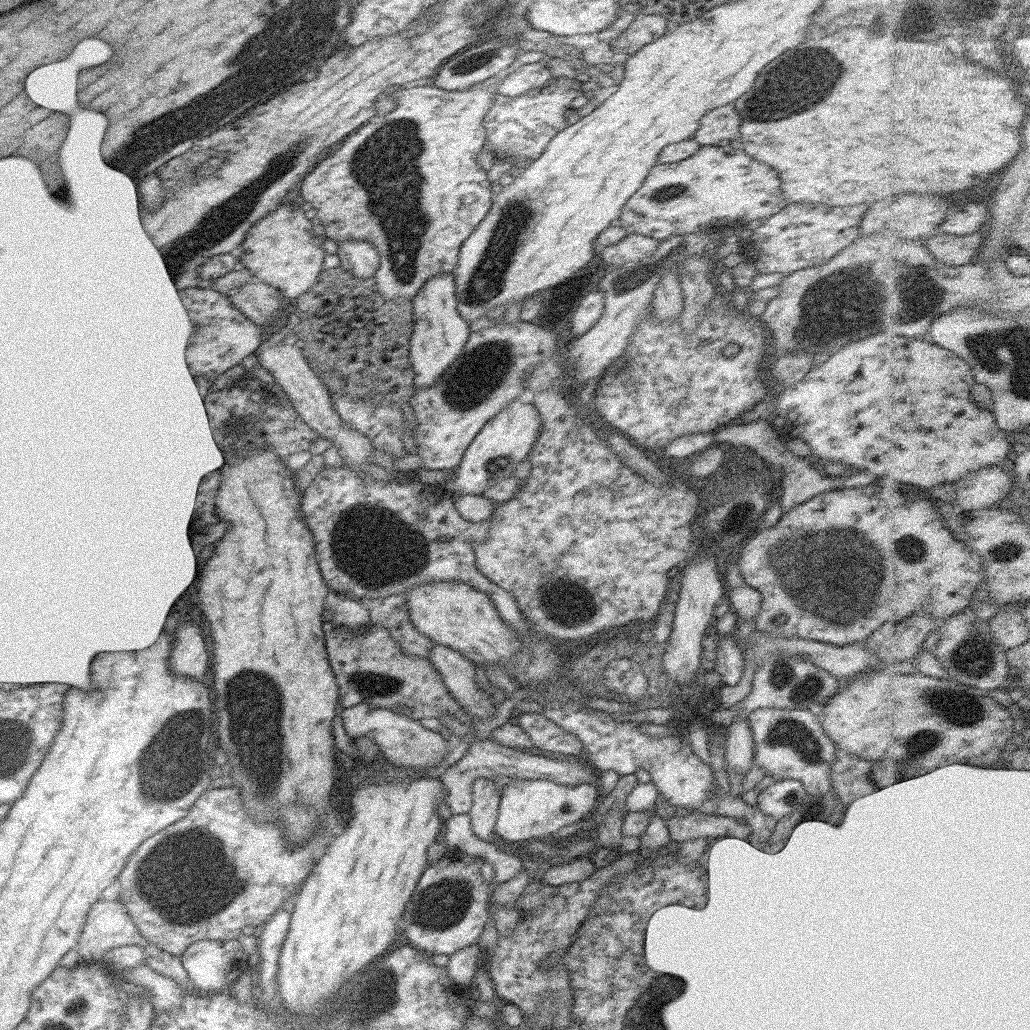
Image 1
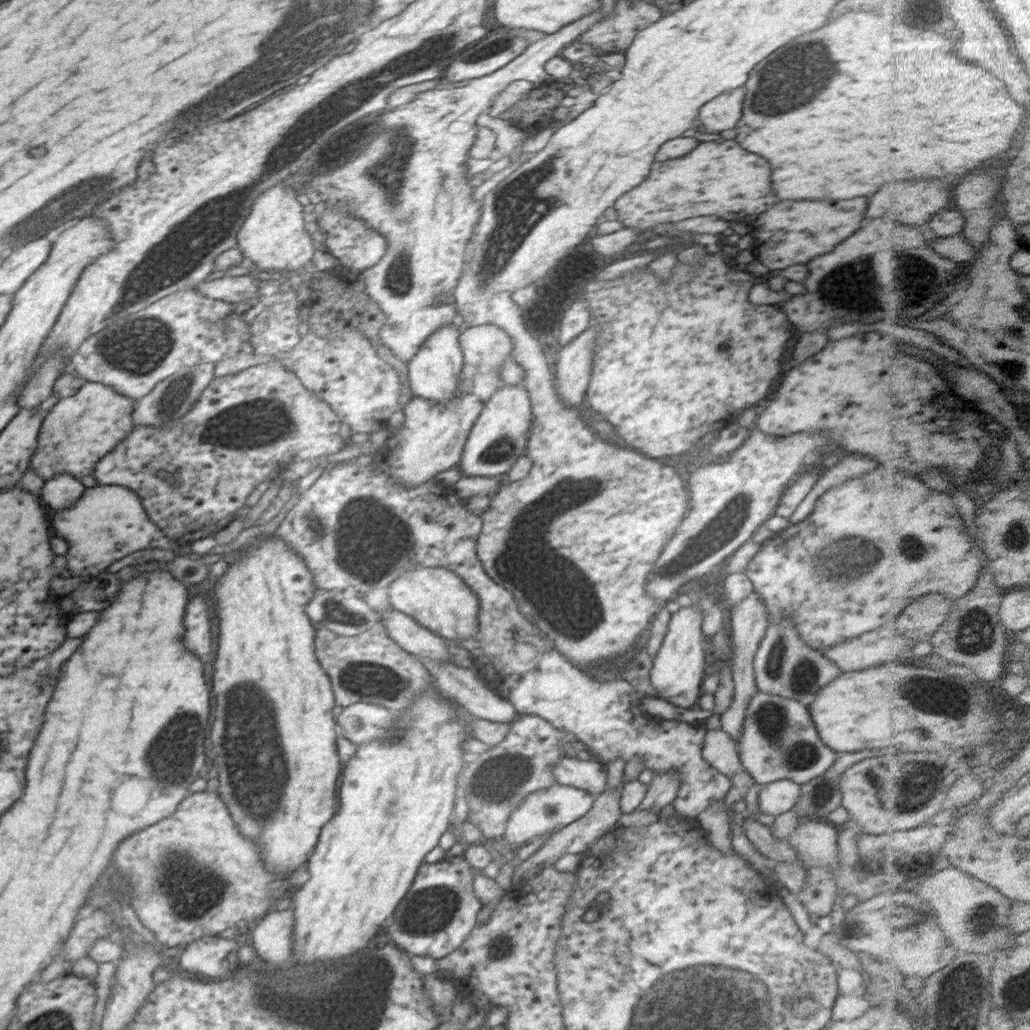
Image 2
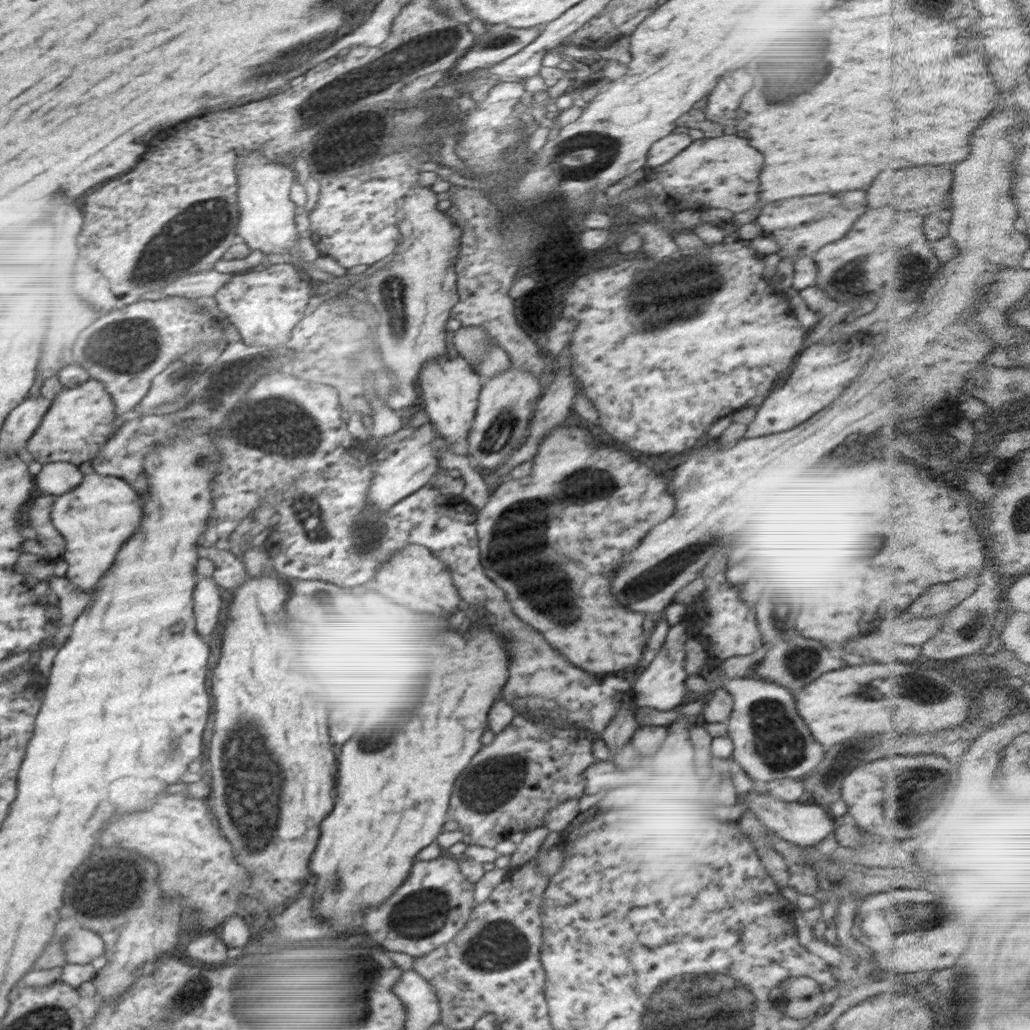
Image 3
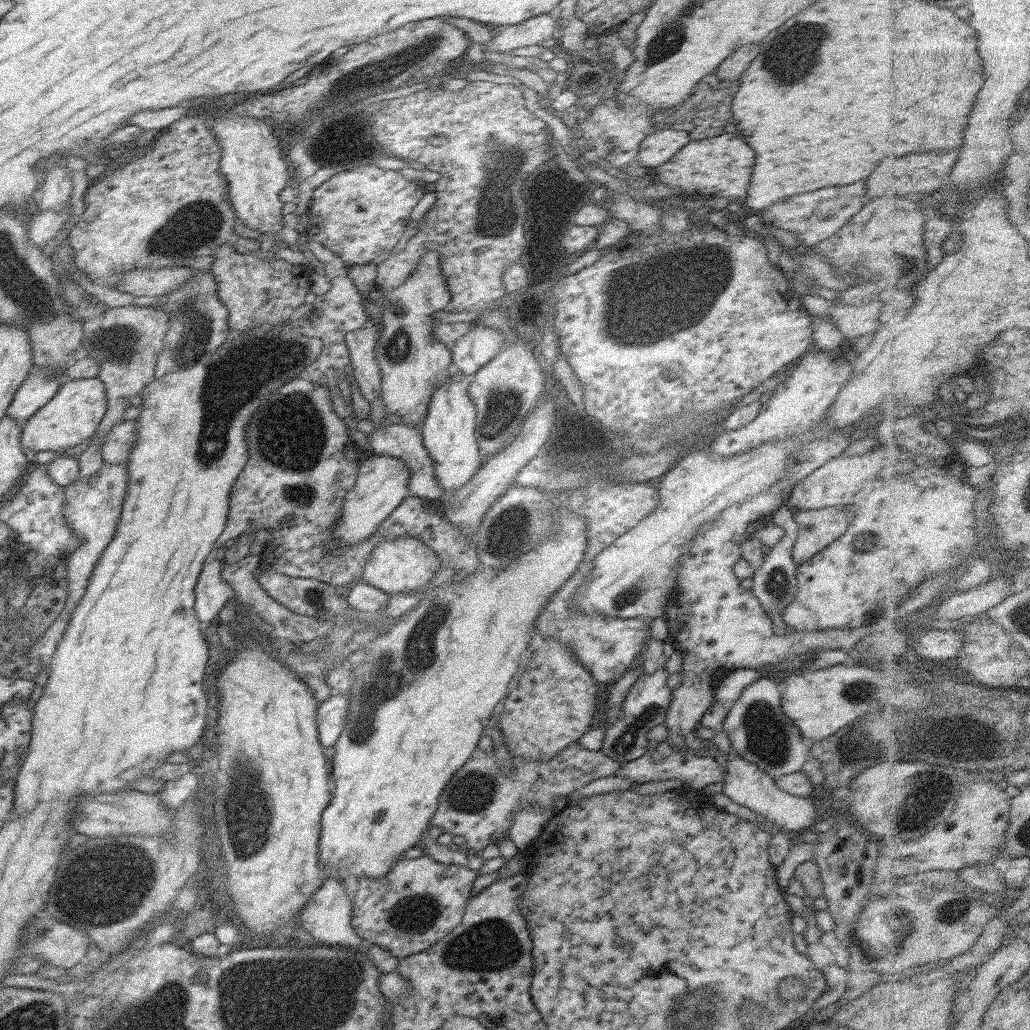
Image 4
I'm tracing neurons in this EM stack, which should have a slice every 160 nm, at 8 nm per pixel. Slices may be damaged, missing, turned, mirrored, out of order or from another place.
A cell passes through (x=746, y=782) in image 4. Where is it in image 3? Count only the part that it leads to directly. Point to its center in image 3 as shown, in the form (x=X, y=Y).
(x=806, y=825)

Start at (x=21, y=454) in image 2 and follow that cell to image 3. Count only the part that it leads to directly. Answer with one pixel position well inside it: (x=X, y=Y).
(x=22, y=422)

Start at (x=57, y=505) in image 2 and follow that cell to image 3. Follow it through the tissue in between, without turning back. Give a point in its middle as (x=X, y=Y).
(x=56, y=479)

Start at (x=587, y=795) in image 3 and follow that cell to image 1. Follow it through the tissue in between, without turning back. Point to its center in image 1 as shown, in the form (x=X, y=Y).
(x=485, y=758)

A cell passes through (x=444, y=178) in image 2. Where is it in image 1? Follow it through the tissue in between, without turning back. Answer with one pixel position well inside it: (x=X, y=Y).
(x=410, y=183)

